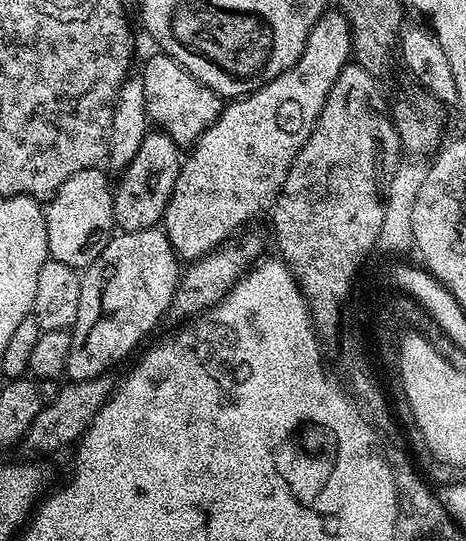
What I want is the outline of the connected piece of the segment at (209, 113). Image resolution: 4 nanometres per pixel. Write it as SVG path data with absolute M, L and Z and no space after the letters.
M161 53L154 56L140 68L144 85L144 105L147 120L162 134L172 137L179 148L189 148L220 117L224 100L208 85L196 81L188 69L184 69L176 60Z

